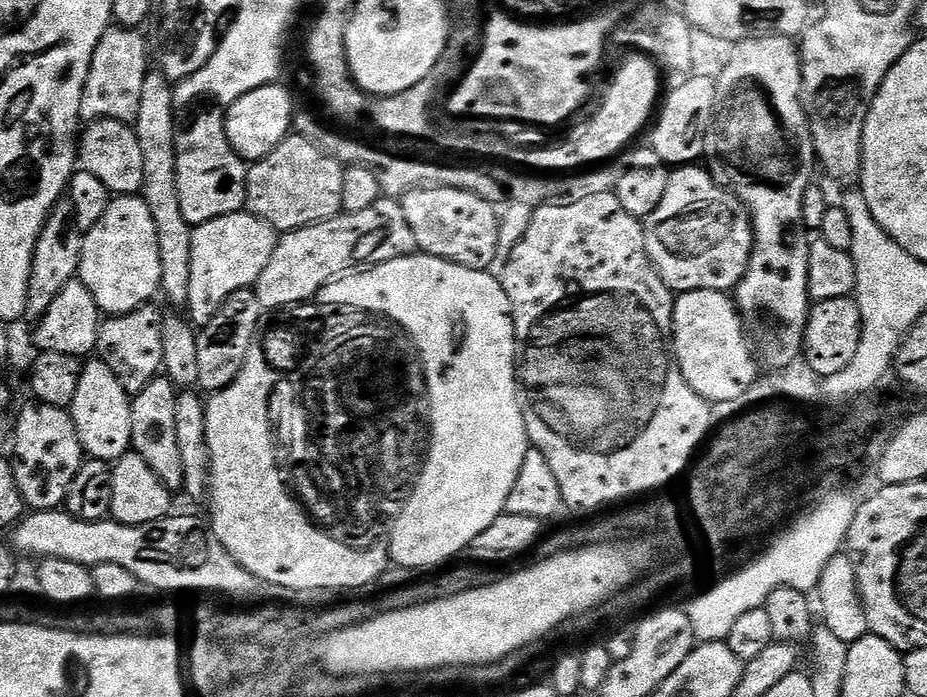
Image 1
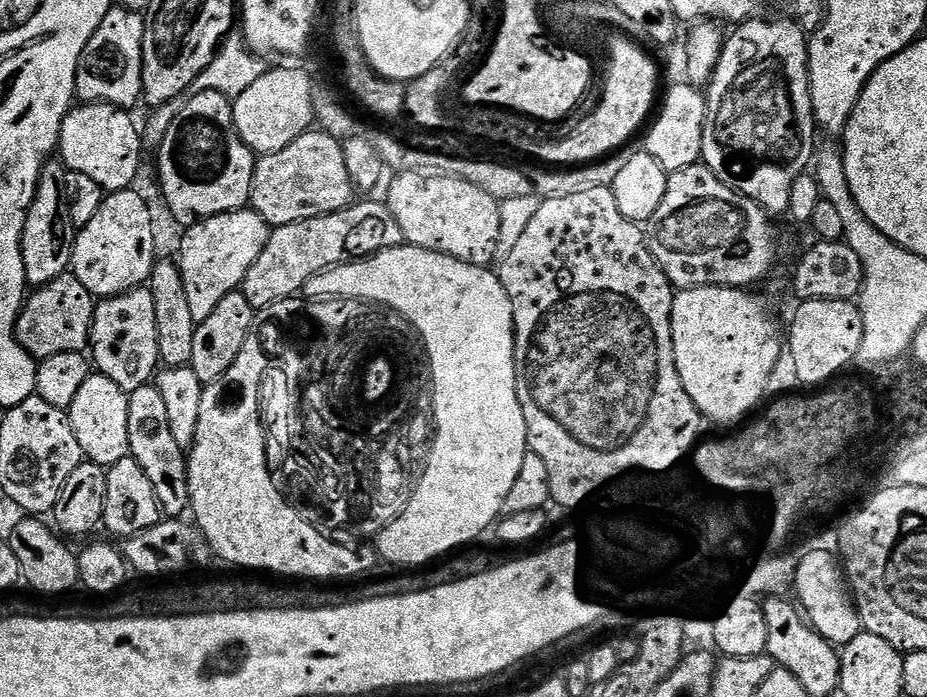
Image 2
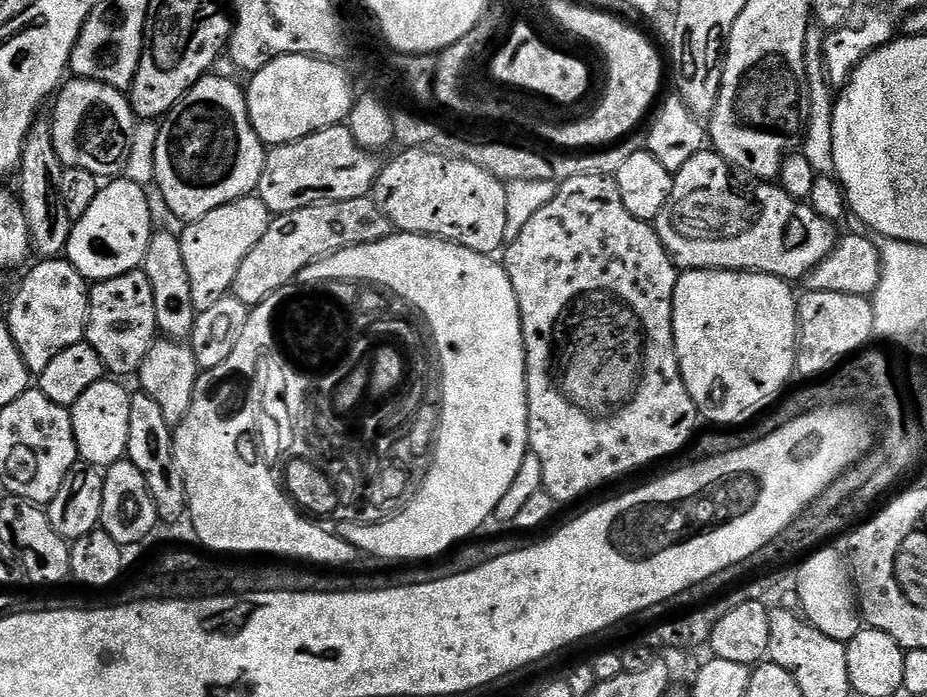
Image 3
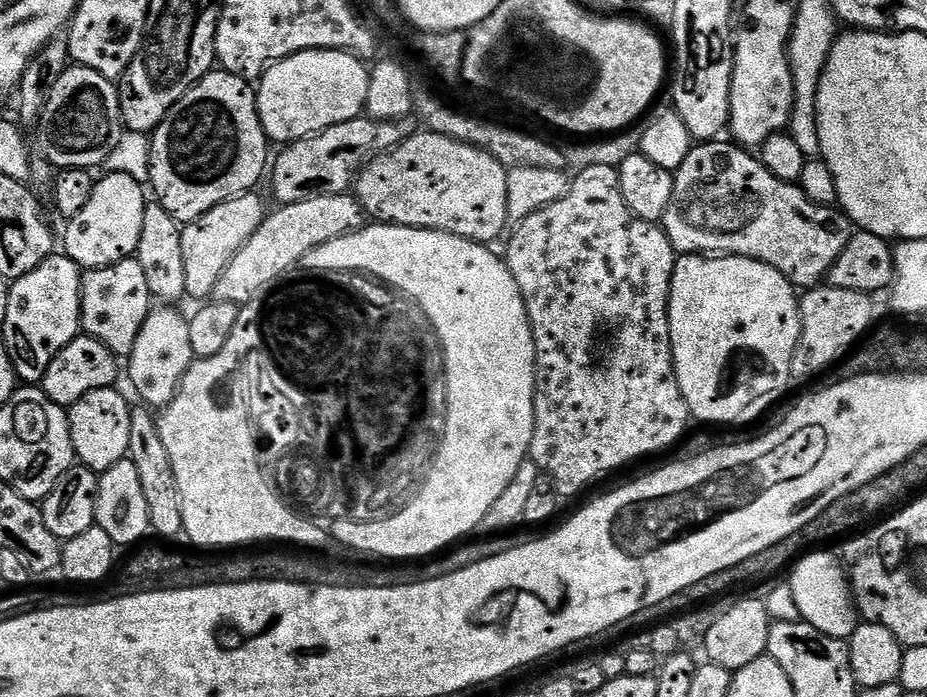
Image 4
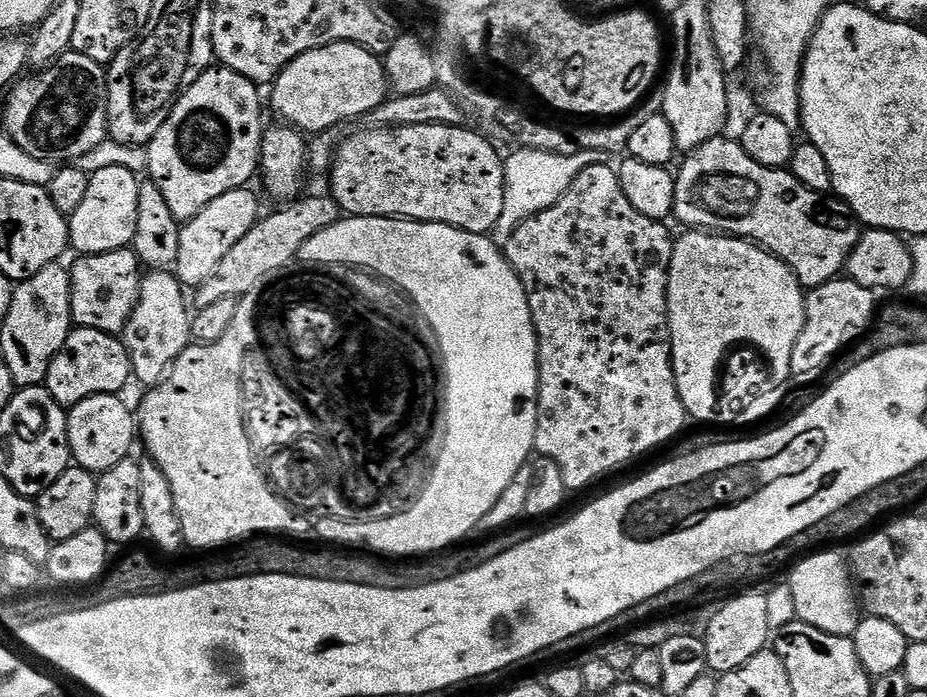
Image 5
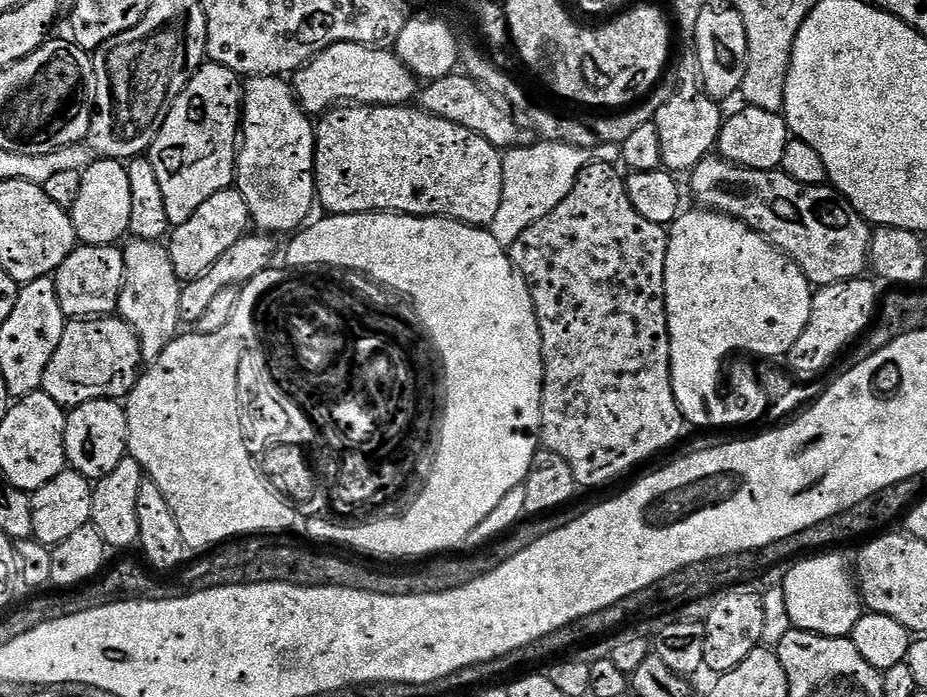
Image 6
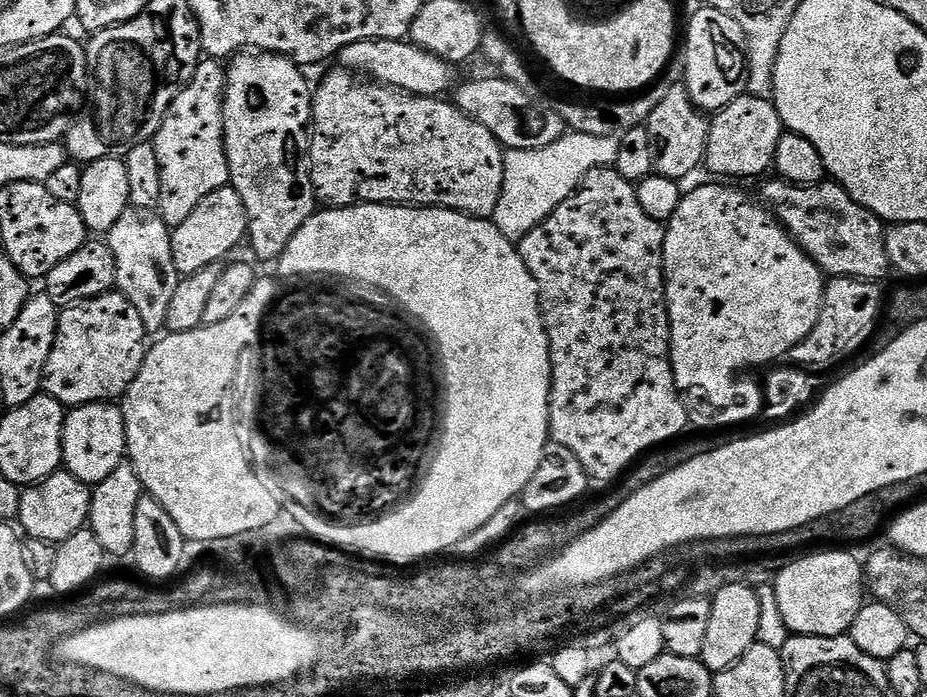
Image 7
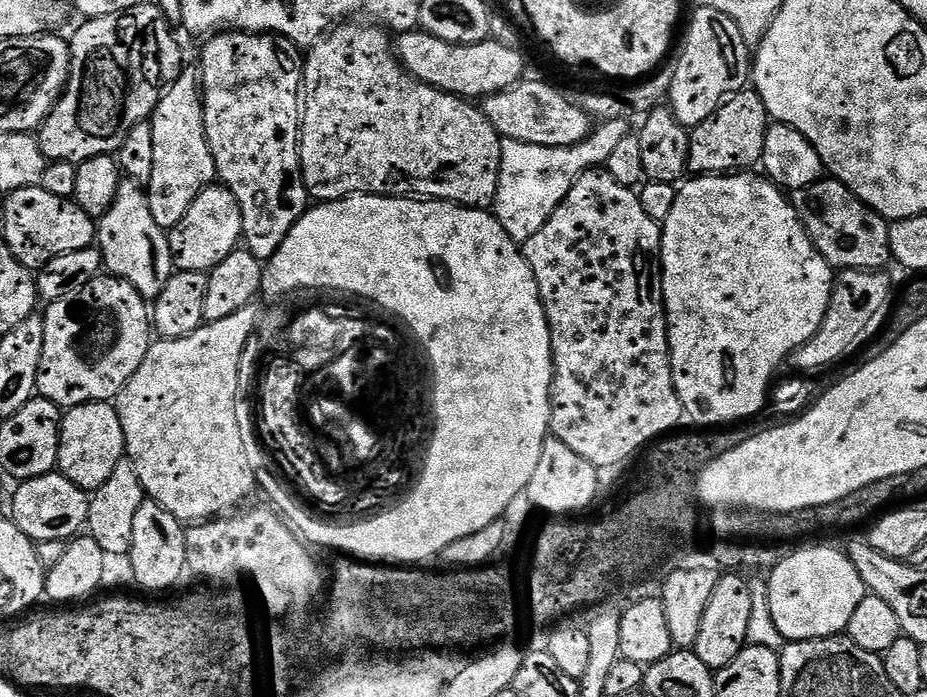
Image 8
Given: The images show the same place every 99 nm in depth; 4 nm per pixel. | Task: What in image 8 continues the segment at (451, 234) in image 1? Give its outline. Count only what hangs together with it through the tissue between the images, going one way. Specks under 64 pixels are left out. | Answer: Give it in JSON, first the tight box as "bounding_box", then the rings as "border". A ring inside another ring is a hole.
{"bounding_box":[300,22,502,209],"border":[[[344,22],[332,29],[314,47],[307,49],[308,61],[302,64],[302,119],[300,121],[300,169],[309,197],[316,202],[345,200],[347,196],[367,194],[370,196],[403,196],[405,198],[427,198],[447,200],[449,204],[462,204],[466,208],[491,209],[496,202],[498,178],[500,177],[500,146],[502,137],[490,126],[483,111],[475,103],[459,96],[451,96],[432,88],[408,75],[396,59],[393,41],[389,33],[380,26],[369,26],[364,22]]]}

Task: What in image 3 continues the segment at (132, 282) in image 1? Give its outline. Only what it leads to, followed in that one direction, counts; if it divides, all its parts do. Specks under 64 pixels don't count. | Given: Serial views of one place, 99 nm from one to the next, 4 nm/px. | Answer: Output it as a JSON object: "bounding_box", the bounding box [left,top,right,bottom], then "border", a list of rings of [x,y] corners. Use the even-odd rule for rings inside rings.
{"bounding_box":[66,178,154,282],"border":[[[127,178],[109,179],[94,202],[90,202],[86,214],[73,223],[66,258],[85,280],[95,282],[118,278],[137,271],[143,265],[146,246],[150,246],[154,231],[143,188],[143,184],[135,184]]]}

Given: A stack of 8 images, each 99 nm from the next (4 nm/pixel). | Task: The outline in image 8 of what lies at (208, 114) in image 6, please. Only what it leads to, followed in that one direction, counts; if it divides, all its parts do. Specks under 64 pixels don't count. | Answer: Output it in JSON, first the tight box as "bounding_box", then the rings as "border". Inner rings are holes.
{"bounding_box":[146,70,217,230],"border":[[[185,70],[180,77],[171,81],[160,93],[158,106],[152,112],[150,123],[154,130],[154,171],[150,174],[150,182],[146,186],[148,201],[150,202],[150,214],[154,214],[154,222],[165,230],[171,230],[186,218],[186,210],[198,198],[203,188],[212,187],[217,179],[214,154],[208,145],[206,138],[206,126],[204,125],[204,98],[200,87],[200,77],[195,71]]]}

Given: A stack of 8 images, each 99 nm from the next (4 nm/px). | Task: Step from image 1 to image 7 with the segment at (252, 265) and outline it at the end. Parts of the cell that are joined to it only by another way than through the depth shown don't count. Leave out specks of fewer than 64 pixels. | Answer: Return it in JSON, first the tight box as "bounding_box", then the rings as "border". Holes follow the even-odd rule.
{"bounding_box":[172,187,248,277],"border":[[[234,187],[219,188],[214,194],[206,194],[198,206],[172,232],[172,249],[174,250],[174,266],[181,277],[194,274],[202,270],[202,266],[220,264],[227,261],[228,256],[241,243],[245,243],[248,234],[248,215],[246,206]],[[228,256],[228,257],[227,257]]]}

